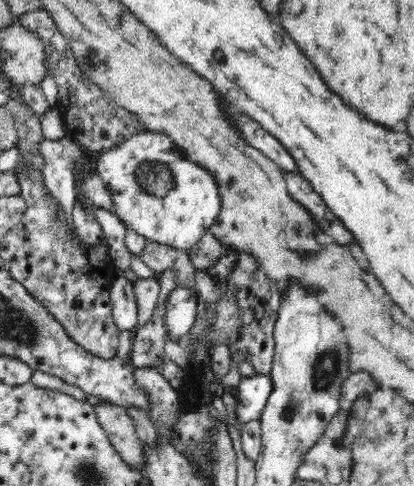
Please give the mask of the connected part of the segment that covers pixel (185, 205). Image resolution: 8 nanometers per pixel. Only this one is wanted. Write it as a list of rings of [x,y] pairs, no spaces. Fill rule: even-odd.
[[[141,129],[133,136],[114,142],[110,148],[102,148],[93,165],[100,181],[110,193],[112,210],[127,224],[127,228],[135,230],[147,240],[186,249],[210,229],[214,216],[220,210],[218,185],[212,175],[205,168],[194,164],[166,134]]]

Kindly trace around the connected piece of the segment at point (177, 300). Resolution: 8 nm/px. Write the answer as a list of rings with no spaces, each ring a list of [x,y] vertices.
[[[176,287],[162,301],[164,331],[172,341],[186,337],[196,320],[197,293],[184,287]]]

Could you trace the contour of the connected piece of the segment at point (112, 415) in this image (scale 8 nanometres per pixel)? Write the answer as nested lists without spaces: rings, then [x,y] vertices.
[[[105,398],[100,399],[101,402],[94,402],[92,406],[100,426],[107,432],[108,438],[124,461],[128,461],[130,465],[143,466],[140,458],[140,438],[125,407]]]

